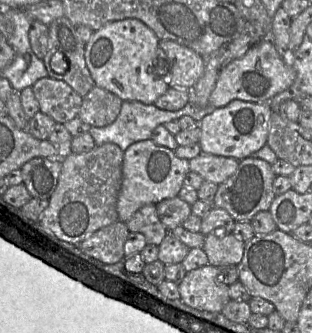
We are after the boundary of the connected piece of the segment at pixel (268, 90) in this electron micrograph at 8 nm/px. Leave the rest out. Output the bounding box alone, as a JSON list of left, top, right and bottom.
[209,38,296,108]

